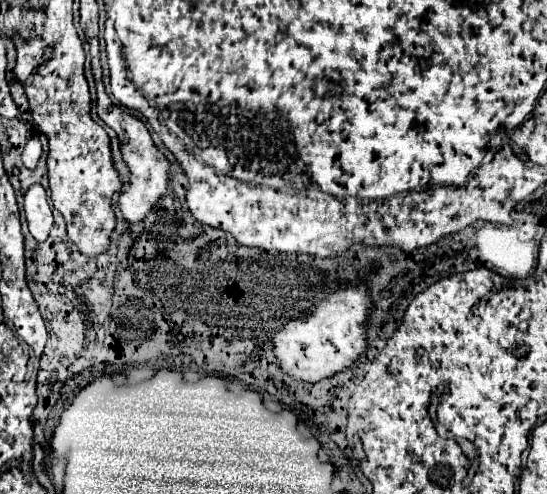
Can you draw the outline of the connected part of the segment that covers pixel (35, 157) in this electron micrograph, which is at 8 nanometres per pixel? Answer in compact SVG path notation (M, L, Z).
M30 139L30 141L26 143L24 153L22 153L22 161L24 161L24 165L26 165L28 169L36 169L36 165L38 165L38 161L40 161L40 155L42 155L42 145L40 145L40 141L38 141L38 139Z

